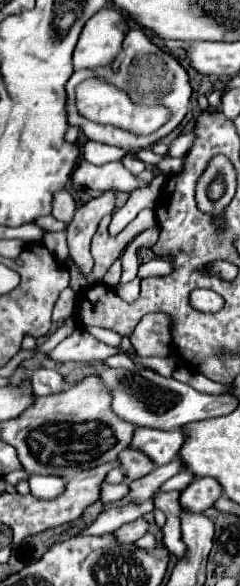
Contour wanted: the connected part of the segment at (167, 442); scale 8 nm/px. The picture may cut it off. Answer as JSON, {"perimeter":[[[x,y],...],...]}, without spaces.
{"perimeter":[[[136,428],[130,448],[146,454],[154,462],[154,466],[162,466],[178,458],[178,450],[182,442],[184,438],[180,430],[166,432],[166,430],[156,430],[156,428]]]}

